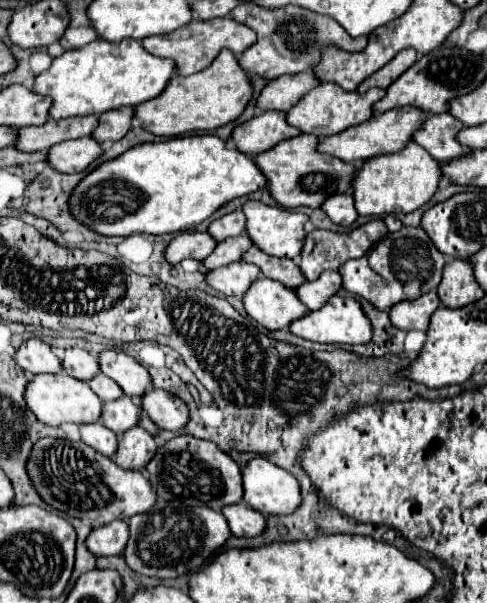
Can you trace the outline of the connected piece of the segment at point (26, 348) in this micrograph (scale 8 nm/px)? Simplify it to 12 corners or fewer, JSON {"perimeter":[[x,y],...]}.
{"perimeter":[[40,338],[16,350],[16,364],[30,374],[60,372],[60,358]]}

